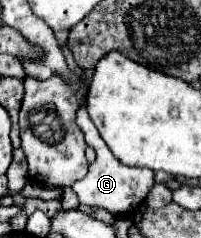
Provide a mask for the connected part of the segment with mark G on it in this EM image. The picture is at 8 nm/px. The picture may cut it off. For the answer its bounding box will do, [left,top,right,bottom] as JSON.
[72,101,156,217]

